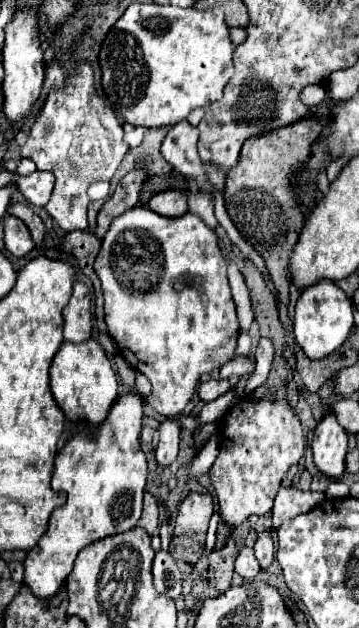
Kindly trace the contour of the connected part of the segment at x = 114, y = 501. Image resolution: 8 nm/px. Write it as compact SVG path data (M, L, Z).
M135 392L121 394L111 406L109 416L99 426L91 426L87 422L71 424L71 438L55 456L55 468L53 468L53 490L63 490L67 494L67 502L53 510L43 540L39 540L39 544L27 552L27 560L23 562L25 584L29 584L35 596L39 598L55 596L63 580L71 574L75 558L81 548L85 548L87 544L99 538L121 534L135 528L141 516L141 504L147 482L147 458L141 450L141 440L139 440L141 428L143 428L143 398Z

